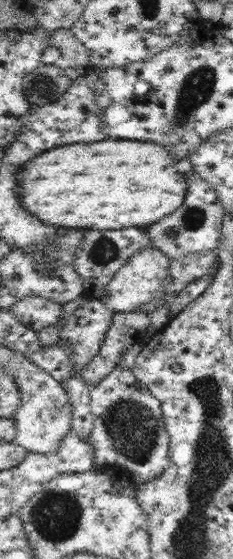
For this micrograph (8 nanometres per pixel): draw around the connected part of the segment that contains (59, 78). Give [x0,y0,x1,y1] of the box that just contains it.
[24,64,71,106]

